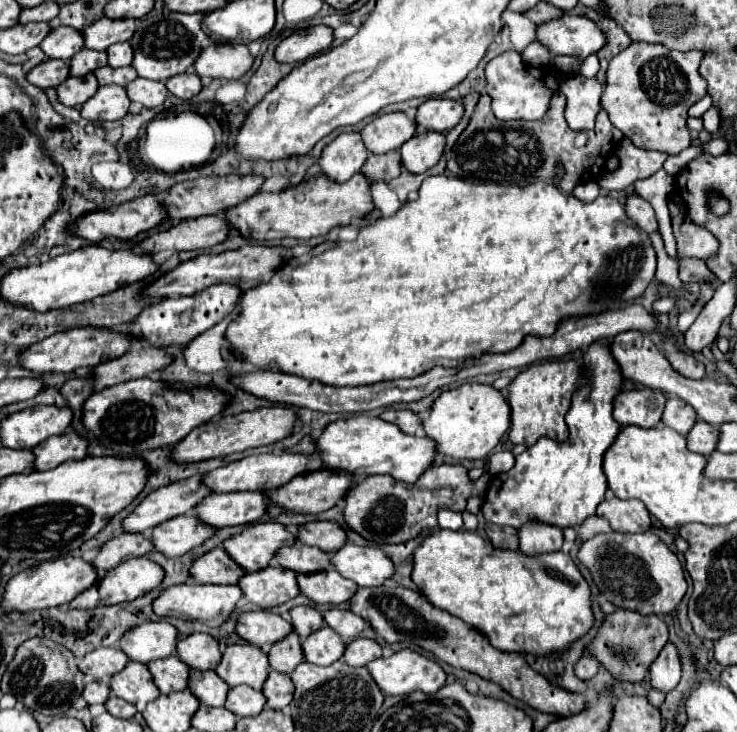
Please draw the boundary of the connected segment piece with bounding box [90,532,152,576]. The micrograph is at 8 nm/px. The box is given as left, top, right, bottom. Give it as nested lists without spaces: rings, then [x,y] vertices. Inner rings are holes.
[[[122,532],[118,536],[114,536],[112,540],[104,542],[100,546],[98,556],[90,564],[94,566],[98,576],[104,576],[104,572],[116,568],[124,560],[144,556],[150,550],[152,550],[152,544],[142,534],[126,534],[126,532]]]

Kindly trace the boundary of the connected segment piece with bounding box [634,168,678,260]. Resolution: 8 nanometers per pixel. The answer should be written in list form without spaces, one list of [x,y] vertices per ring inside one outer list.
[[[662,168],[654,176],[634,182],[634,190],[640,198],[644,198],[646,202],[652,204],[652,208],[656,212],[656,218],[660,222],[660,234],[664,238],[664,248],[666,248],[666,252],[670,252],[670,258],[678,260],[676,240],[674,240],[674,234],[672,234],[670,214],[668,214],[668,206],[666,206],[666,198],[674,190],[672,176],[668,176],[666,170]]]

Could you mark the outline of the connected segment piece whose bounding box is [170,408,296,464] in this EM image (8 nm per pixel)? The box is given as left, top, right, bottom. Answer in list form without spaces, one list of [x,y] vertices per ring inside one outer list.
[[[260,408],[256,412],[242,412],[238,416],[216,418],[216,420],[210,420],[198,428],[194,428],[182,442],[178,442],[172,448],[170,458],[176,464],[190,464],[190,462],[216,458],[216,456],[244,452],[244,450],[256,448],[256,446],[274,444],[274,442],[290,436],[294,430],[294,424],[296,424],[296,414],[286,408]]]

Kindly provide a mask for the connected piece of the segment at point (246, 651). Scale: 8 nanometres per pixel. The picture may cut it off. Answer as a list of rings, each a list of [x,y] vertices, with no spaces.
[[[232,644],[226,646],[222,662],[214,672],[228,684],[248,684],[254,690],[262,690],[262,684],[268,676],[268,656],[252,644]]]

